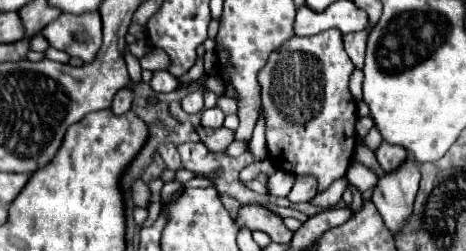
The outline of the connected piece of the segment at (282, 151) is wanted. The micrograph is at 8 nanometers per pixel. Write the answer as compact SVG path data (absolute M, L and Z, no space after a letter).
M328 29L328 31L312 35L312 37L292 37L280 49L270 53L266 65L258 73L258 83L260 83L260 89L262 89L262 107L266 111L266 147L268 147L270 161L274 163L276 169L288 171L292 175L314 175L318 179L318 191L324 191L336 179L342 179L346 175L350 163L352 163L352 155L354 155L354 147L356 147L356 129L354 127L356 127L356 119L358 119L358 115L356 115L356 101L354 101L354 97L348 91L348 79L350 79L352 71L354 71L354 65L352 65L350 57L344 51L342 33L338 33L336 29Z

